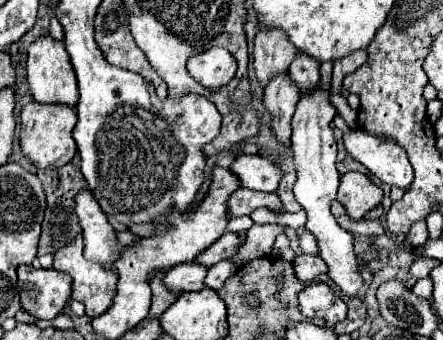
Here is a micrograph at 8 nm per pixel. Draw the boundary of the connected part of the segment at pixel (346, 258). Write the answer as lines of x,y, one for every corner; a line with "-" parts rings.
315,89
313,93
307,93
299,99
297,111
293,115
293,135
291,135
291,151
293,151
293,163
297,171
297,181
293,185
293,195
301,203
301,207
307,211
307,231
311,231
319,241
319,257
329,267
329,277
341,287
343,293
355,297
361,289
363,281
357,269
361,269
355,251
353,251
353,235
345,229
341,229
331,215
331,201
337,195
339,187
339,171
335,169
335,157
337,157
337,145
331,129
331,121
337,115
335,107
329,103
327,93
323,89

